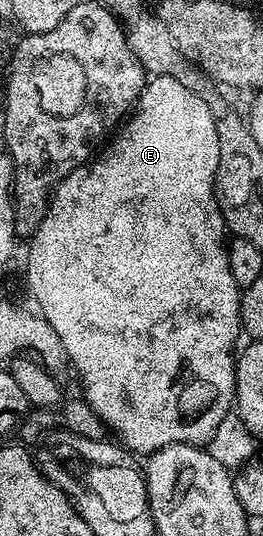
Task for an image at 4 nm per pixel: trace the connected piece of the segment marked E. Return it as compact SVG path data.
M151 77L149 81L147 81L145 88L142 89L142 97L138 99L136 106L137 109L140 108L142 111L140 111L139 114L134 112L129 115L128 121L117 131L117 134L119 134L118 139L114 142L114 147L112 147L103 158L100 156L94 158L95 163L93 169L85 170L85 168L75 168L65 180L54 187L54 192L50 200L50 205L47 208L46 215L44 216L44 220L40 220L36 232L30 237L28 242L33 247L33 254L31 255L30 260L30 280L33 282L33 295L35 297L37 313L41 315L41 317L46 318L48 324L52 324L52 328L56 328L56 336L60 336L60 344L64 344L64 352L70 357L70 365L76 371L76 378L79 378L79 380L82 381L81 397L93 408L99 420L106 425L107 431L109 431L111 435L115 434L113 437L117 439L131 455L134 453L142 454L141 456L149 456L168 444L202 446L203 444L208 443L210 437L212 437L217 428L220 427L220 422L224 420L225 414L230 412L235 405L234 368L236 365L236 346L234 350L234 341L236 341L237 338L240 338L238 313L240 312L241 300L239 298L240 287L236 284L236 280L232 280L232 268L228 264L228 256L226 255L226 247L228 245L226 222L222 219L222 213L220 212L218 201L214 195L216 164L220 164L220 140L216 136L216 120L212 120L212 112L208 112L208 104L204 104L204 100L200 100L200 96L196 96L196 92L184 88L184 84L180 84L180 80Z

